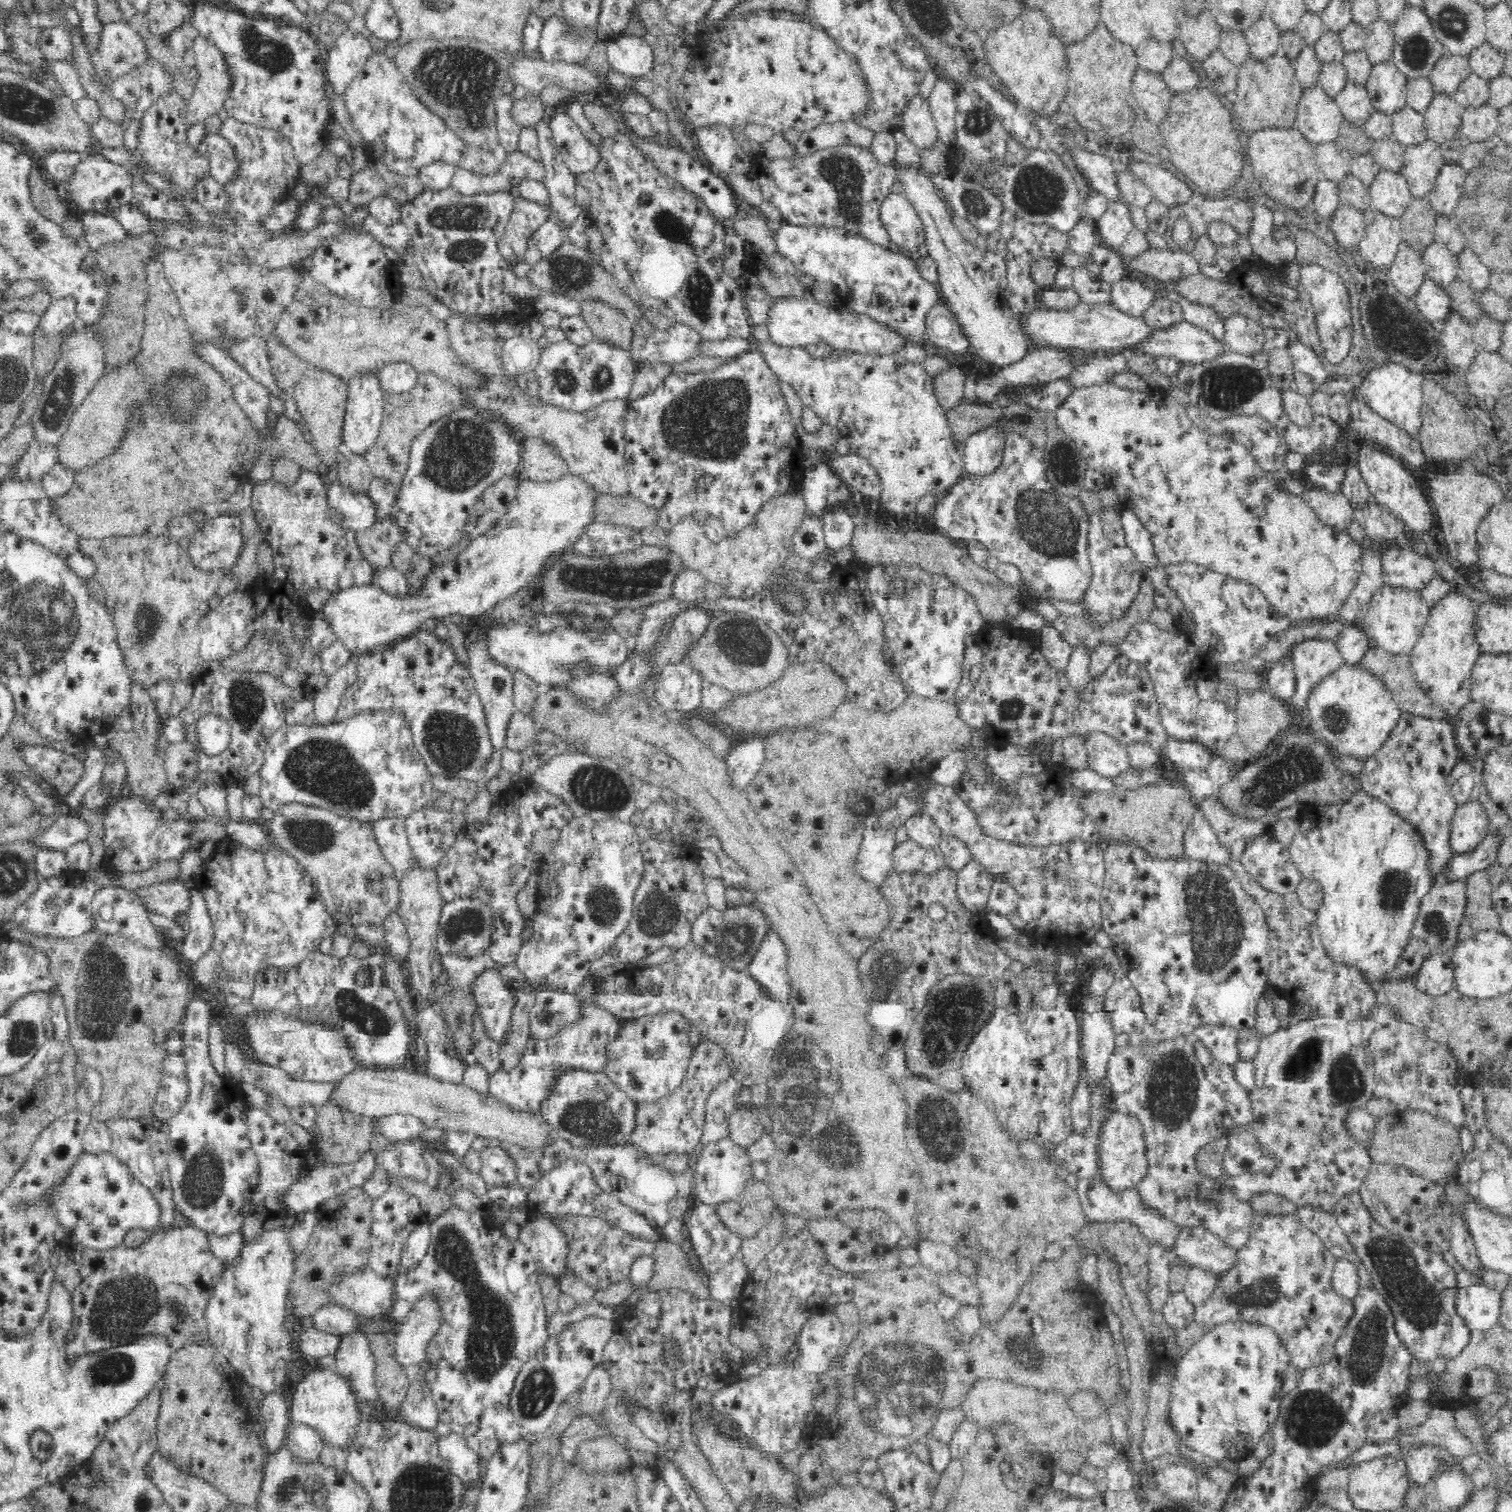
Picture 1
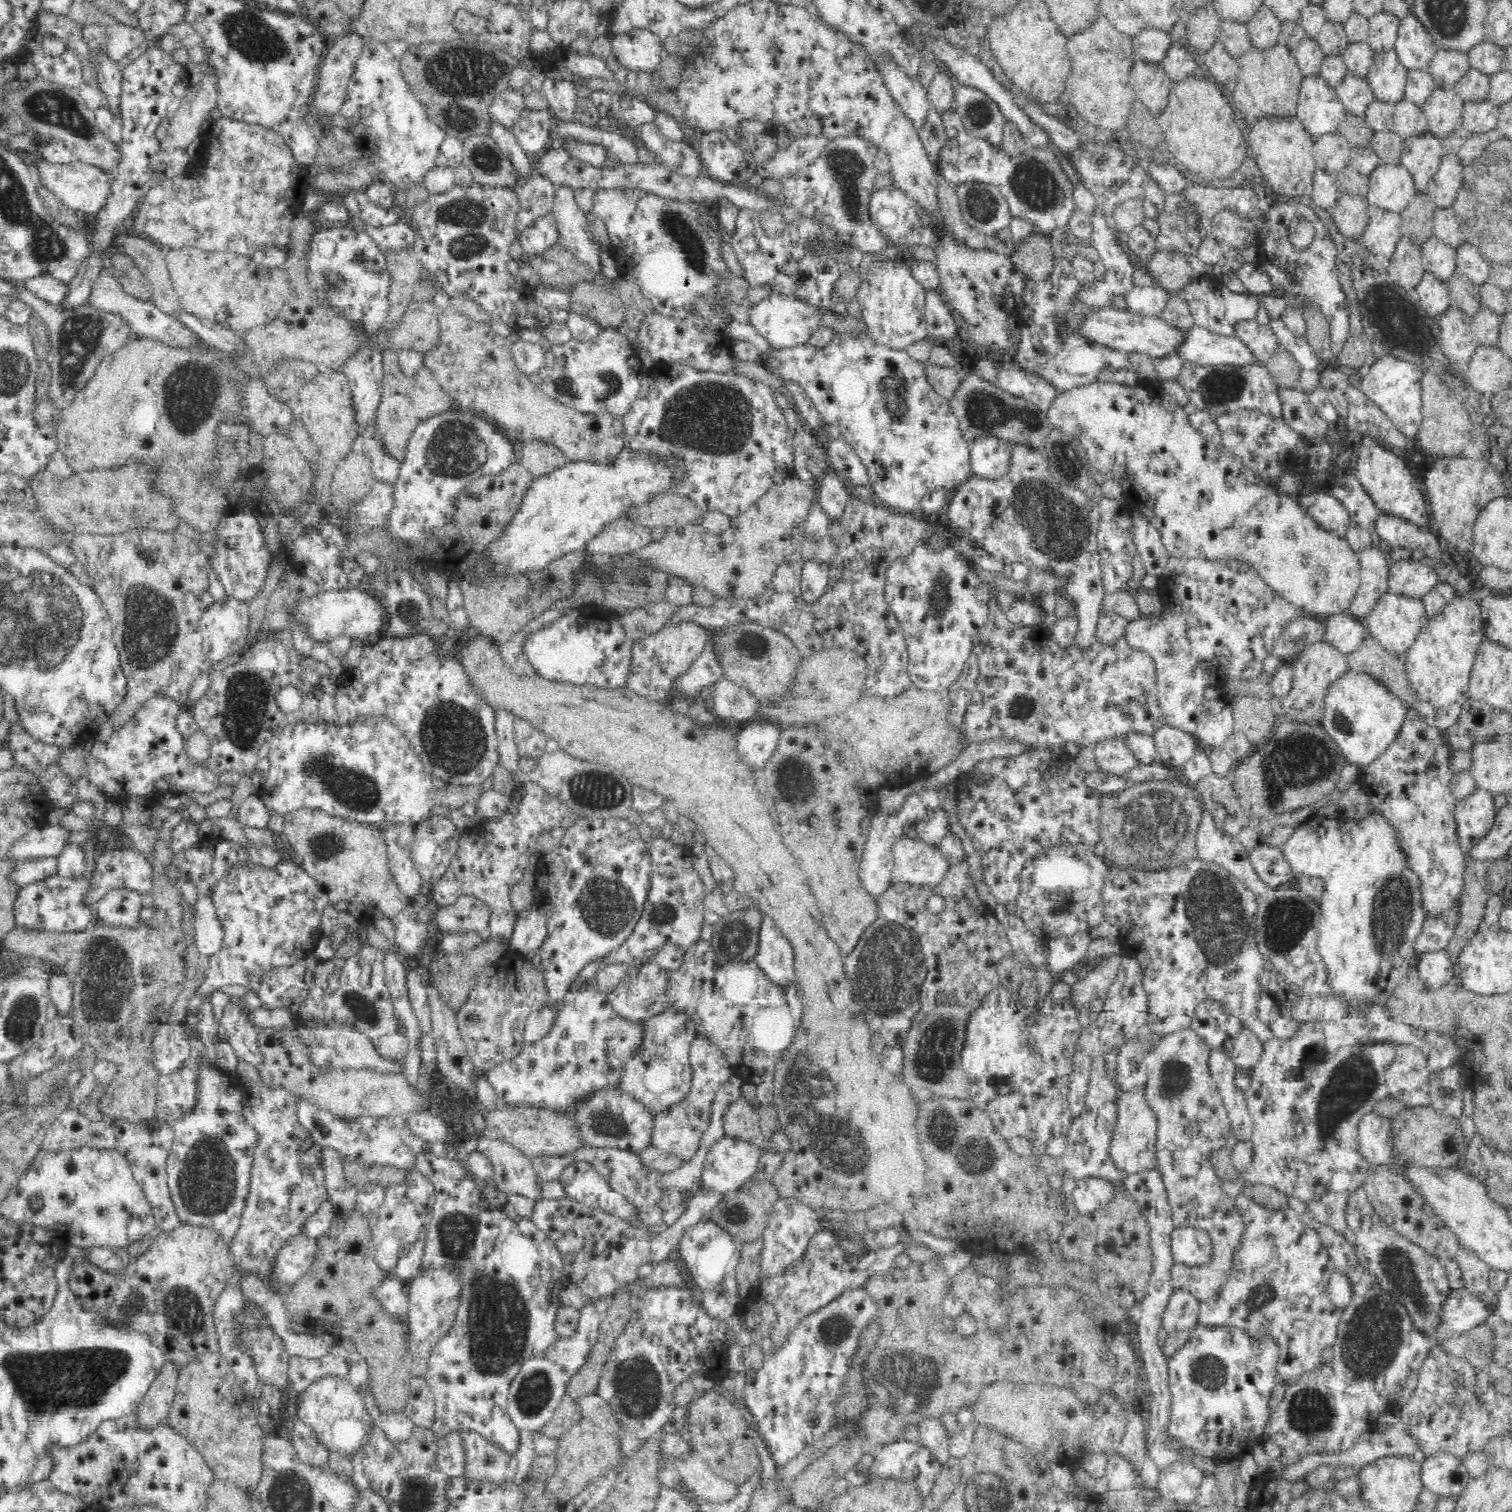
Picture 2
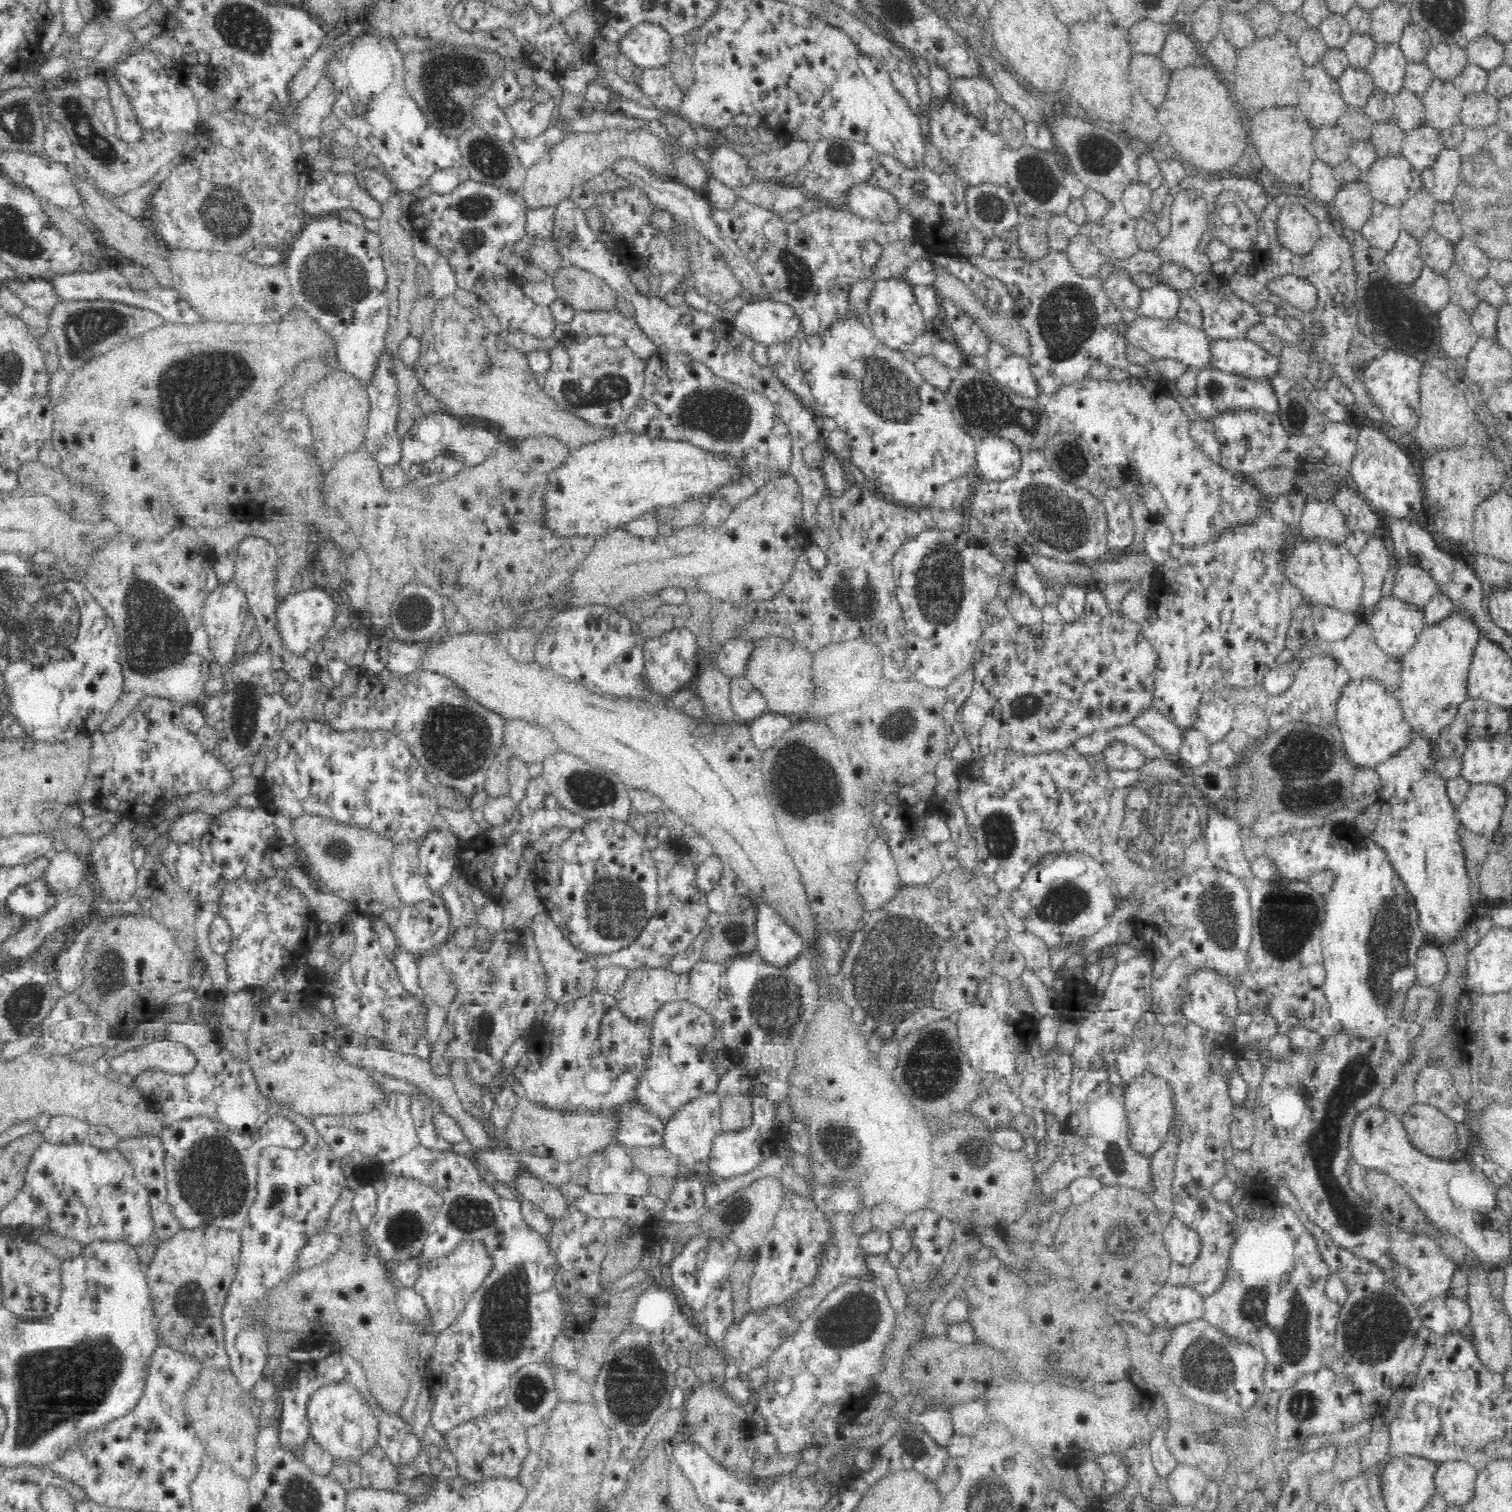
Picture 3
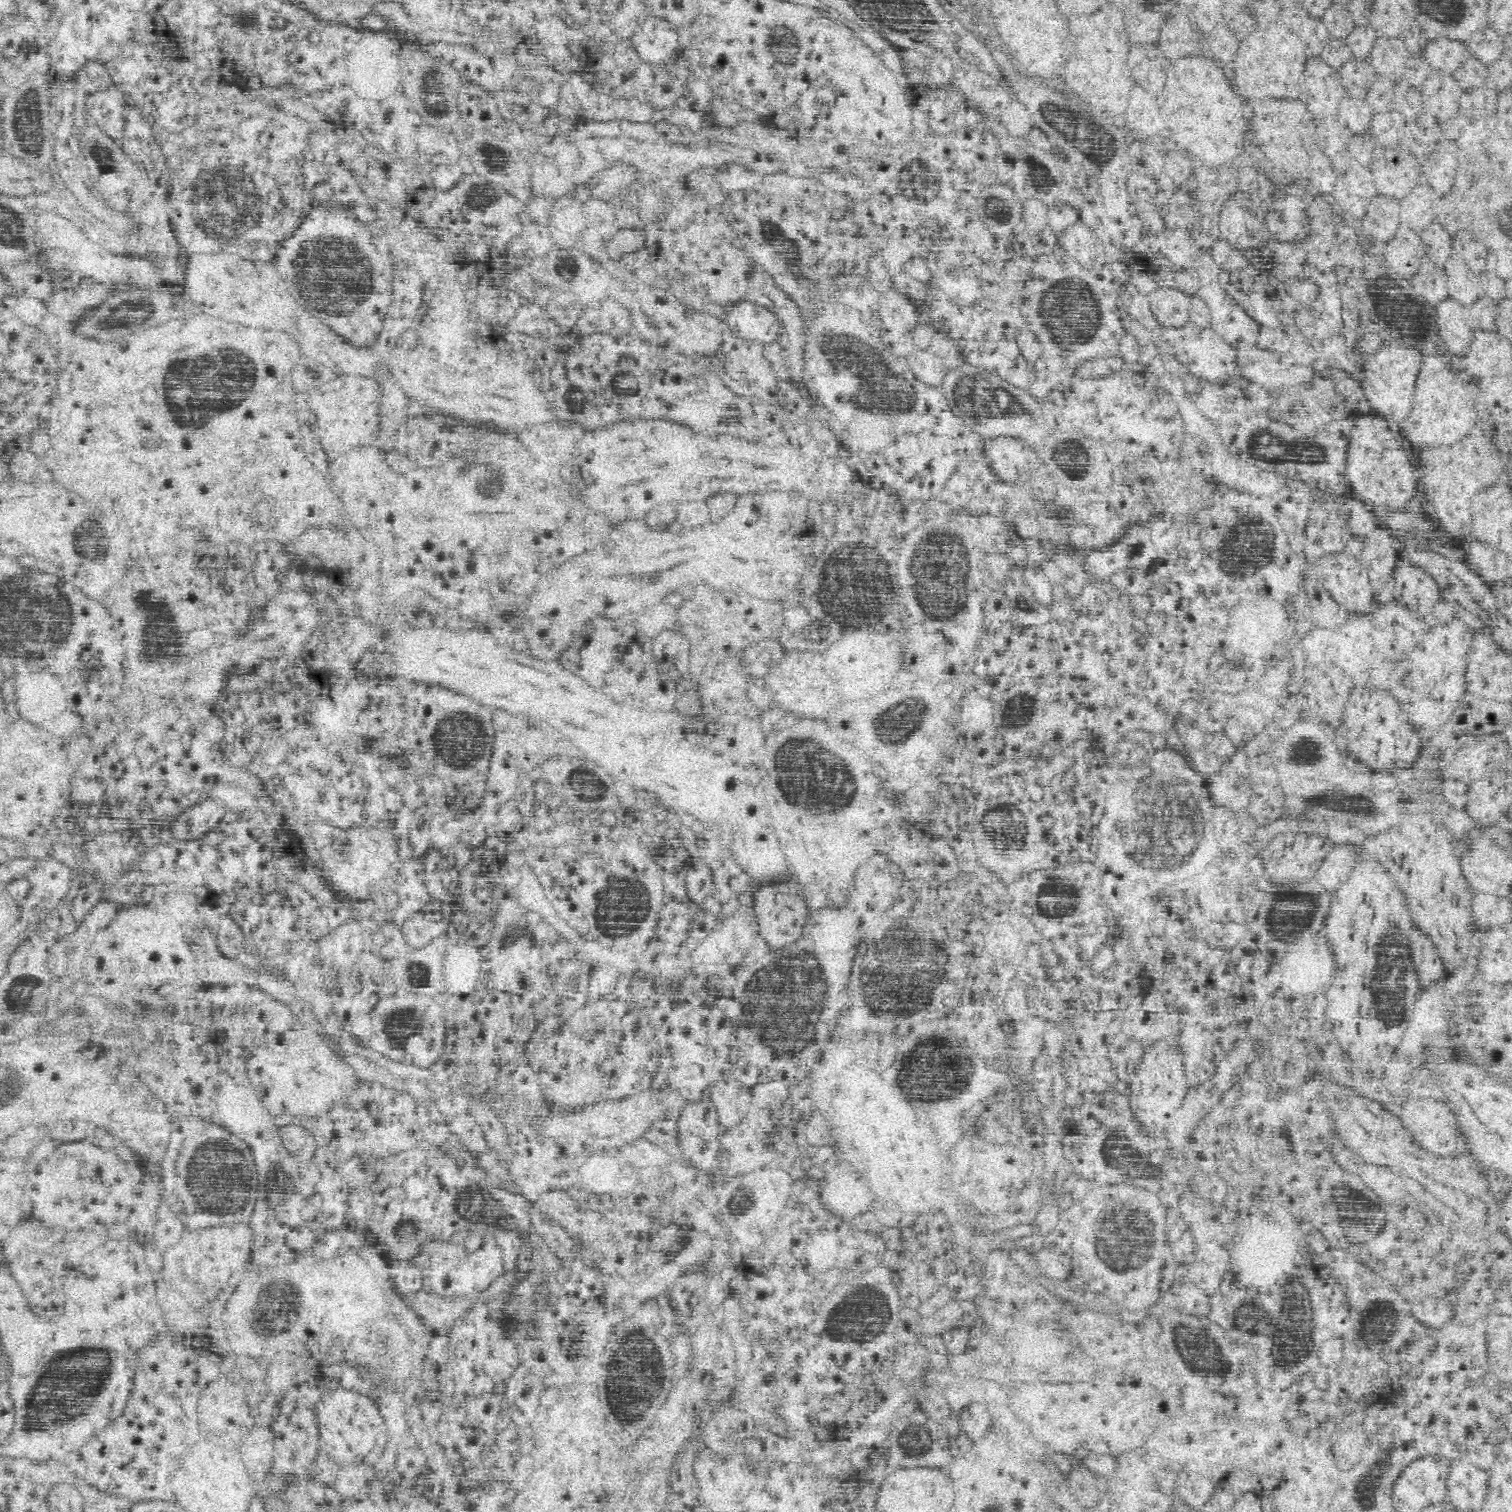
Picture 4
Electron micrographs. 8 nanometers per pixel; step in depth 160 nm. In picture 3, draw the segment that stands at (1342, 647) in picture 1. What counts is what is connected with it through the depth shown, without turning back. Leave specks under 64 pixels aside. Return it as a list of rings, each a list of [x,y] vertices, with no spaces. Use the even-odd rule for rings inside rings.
[[[1313,603],[1313,606],[1311,615],[1315,636],[1324,640],[1344,638],[1362,617],[1353,611],[1341,611],[1326,604]]]

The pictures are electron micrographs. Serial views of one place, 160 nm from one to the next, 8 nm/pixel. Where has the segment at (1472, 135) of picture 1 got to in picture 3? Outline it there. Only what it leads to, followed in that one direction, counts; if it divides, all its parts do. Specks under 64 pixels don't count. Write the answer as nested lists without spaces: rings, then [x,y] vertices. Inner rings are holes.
[[[1492,91],[1468,92],[1462,103],[1461,128],[1490,125],[1496,112],[1499,103]]]

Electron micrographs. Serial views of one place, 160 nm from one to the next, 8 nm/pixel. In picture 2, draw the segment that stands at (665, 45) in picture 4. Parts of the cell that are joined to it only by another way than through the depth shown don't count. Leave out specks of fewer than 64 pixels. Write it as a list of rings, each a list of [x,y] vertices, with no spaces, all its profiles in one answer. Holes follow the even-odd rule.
[[[647,26],[613,35],[610,42],[617,61],[630,71],[649,74],[658,68],[665,54],[660,35],[654,34]]]

